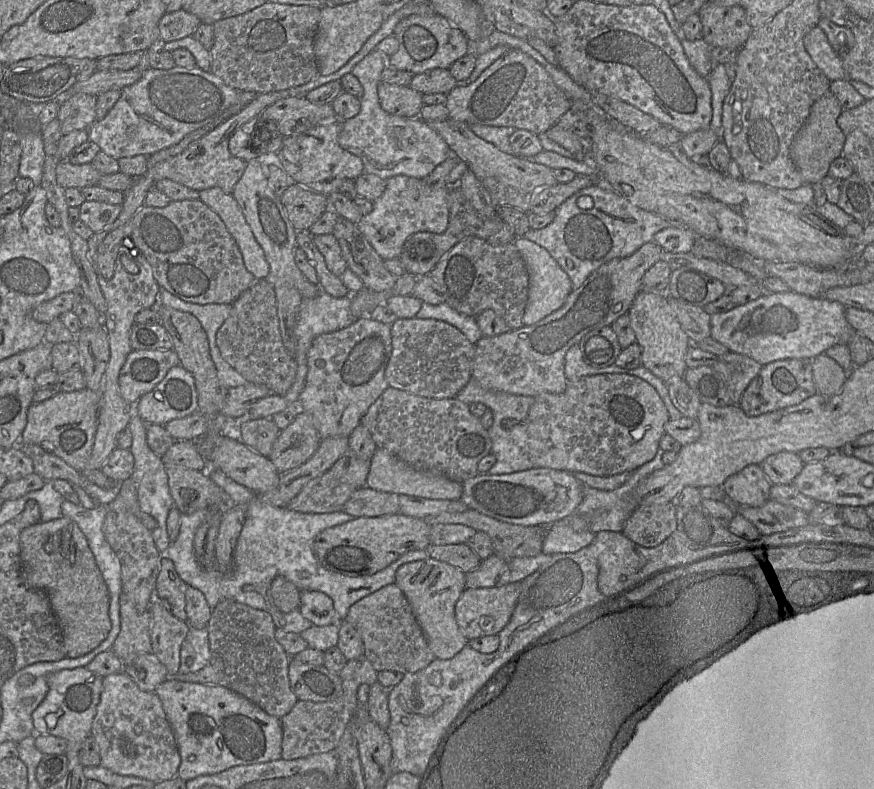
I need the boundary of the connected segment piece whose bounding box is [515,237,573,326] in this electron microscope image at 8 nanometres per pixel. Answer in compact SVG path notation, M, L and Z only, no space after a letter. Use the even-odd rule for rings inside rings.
M521 237L515 239L515 246L525 262L529 275L528 301L522 318L523 324L529 326L558 310L565 303L573 287L567 273L544 247Z

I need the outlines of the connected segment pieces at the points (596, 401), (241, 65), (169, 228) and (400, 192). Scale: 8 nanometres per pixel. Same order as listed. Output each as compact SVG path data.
M615 373L583 376L569 382L562 393L542 393L535 397L527 417L527 454L532 468L582 472L594 476L632 473L655 457L660 439L665 434L664 426L669 420L664 402L645 380Z
M269 1L244 14L225 18L213 24L214 44L210 49L210 72L237 91L264 94L301 86L319 75L315 56L315 39L320 8L295 6Z
M200 199L171 201L163 208L143 206L132 219L130 241L151 265L160 288L186 302L233 304L256 279L245 267L241 251L223 220Z
M397 175L386 180L383 194L373 202L373 210L363 215L356 224L375 251L384 259L397 259L407 239L418 232L441 233L449 222L448 195L451 187L446 183L429 184L425 179Z

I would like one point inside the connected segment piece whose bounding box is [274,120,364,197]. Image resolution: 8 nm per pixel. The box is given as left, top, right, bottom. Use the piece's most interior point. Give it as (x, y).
(314, 159)

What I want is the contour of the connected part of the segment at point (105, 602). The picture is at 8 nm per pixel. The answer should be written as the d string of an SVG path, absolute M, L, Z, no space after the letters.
M68 517L31 525L20 535L23 577L33 589L46 593L62 632L65 658L92 652L111 630L110 594L88 541Z

